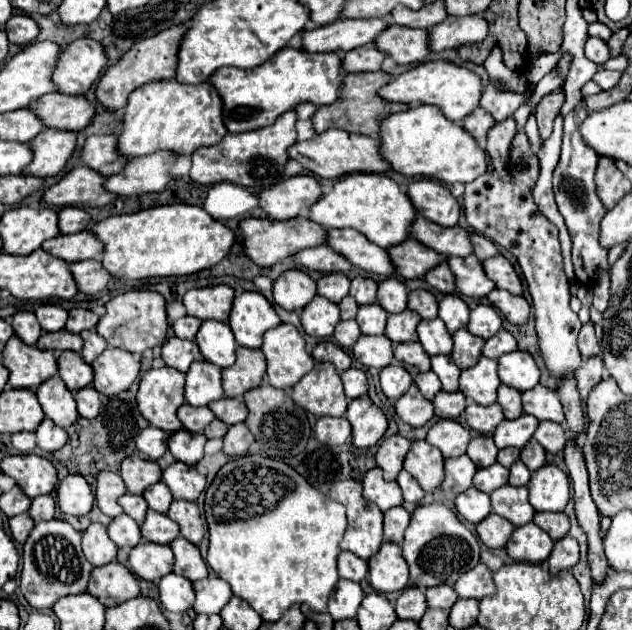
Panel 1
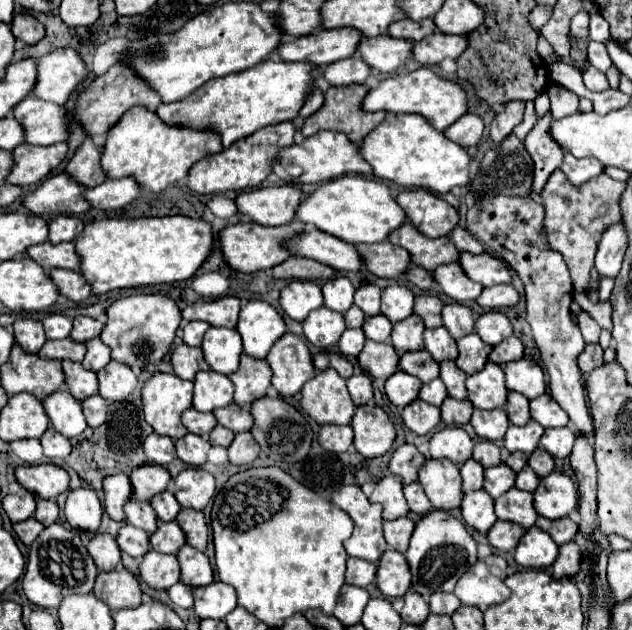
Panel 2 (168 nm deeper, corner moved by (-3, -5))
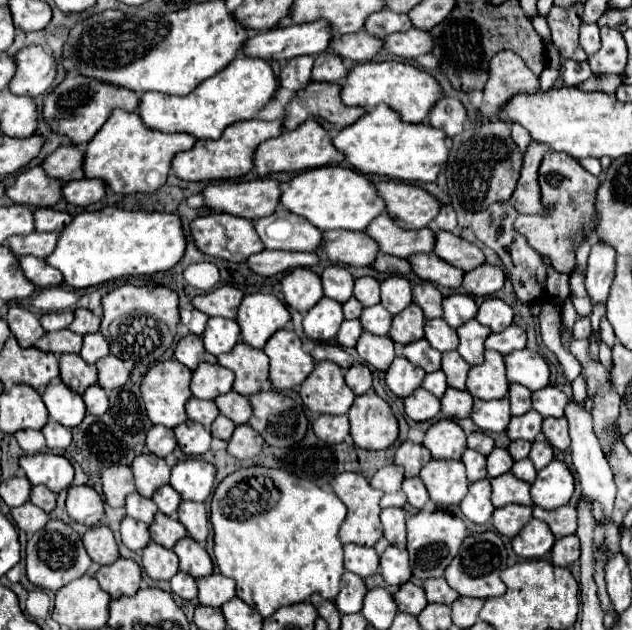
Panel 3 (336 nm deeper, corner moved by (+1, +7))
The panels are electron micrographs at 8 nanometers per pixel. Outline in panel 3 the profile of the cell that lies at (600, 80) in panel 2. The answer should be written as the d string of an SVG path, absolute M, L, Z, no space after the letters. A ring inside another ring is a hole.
M565 60L563 62L561 76L563 76L563 84L565 86L579 86L581 82L585 82L591 76L591 68L587 66L587 62L573 62L573 60Z

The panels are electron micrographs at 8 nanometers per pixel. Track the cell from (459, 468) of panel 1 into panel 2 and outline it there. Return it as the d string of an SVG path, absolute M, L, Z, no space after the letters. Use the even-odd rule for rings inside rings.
M467 460L461 466L461 478L463 478L463 492L473 492L483 488L483 466L475 460Z

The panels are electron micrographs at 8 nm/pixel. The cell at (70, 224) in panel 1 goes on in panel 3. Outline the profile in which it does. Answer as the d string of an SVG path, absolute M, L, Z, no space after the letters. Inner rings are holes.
M55 208L35 210L35 230L39 232L61 232L71 222L71 214Z

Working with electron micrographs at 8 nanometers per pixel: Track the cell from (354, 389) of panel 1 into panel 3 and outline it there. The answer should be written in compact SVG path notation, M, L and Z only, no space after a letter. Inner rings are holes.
M353 364L349 370L345 370L345 382L355 394L365 394L371 390L371 370L365 364Z

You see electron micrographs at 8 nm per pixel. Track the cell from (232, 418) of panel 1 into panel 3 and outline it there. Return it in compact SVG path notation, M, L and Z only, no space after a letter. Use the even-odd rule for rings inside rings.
M227 392L215 398L215 404L219 412L227 418L231 418L235 424L245 424L251 418L251 404L245 396L237 392Z

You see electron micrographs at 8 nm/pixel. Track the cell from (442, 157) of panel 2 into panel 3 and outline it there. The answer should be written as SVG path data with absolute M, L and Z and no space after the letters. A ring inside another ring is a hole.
M379 104L365 116L361 116L355 124L343 128L333 138L333 146L361 174L377 174L401 182L435 182L441 172L441 164L445 164L449 158L445 138L447 138L445 132L431 128L425 122L421 124L401 122L391 108Z

